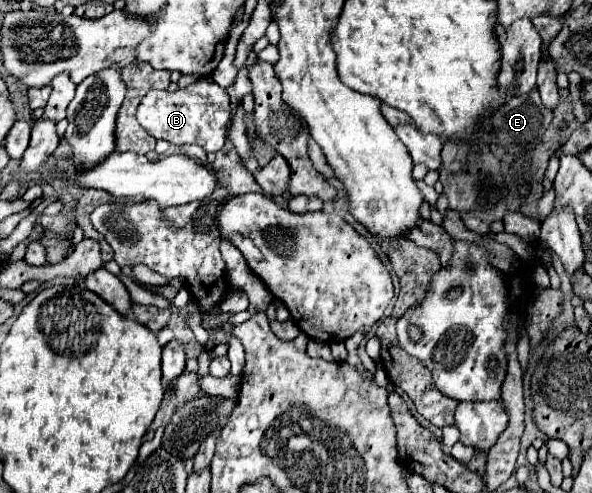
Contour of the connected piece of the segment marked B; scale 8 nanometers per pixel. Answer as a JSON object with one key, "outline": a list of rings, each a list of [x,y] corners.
{"outline":[[[199,79],[191,87],[177,89],[175,93],[153,89],[143,97],[143,101],[137,109],[137,121],[155,139],[165,139],[173,145],[187,145],[187,143],[189,145],[201,145],[207,153],[211,153],[211,151],[219,151],[227,141],[227,127],[231,123],[231,99],[229,99],[229,93],[225,89],[221,89],[219,85],[215,85],[209,79]]]}

